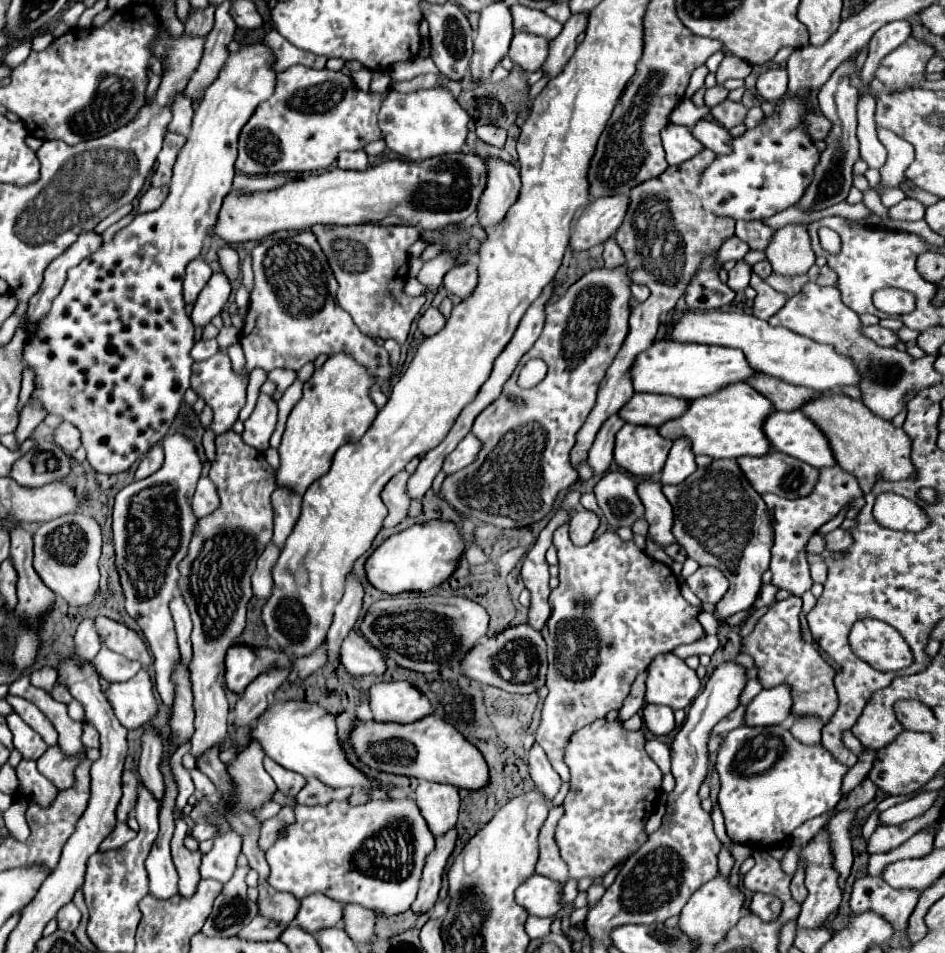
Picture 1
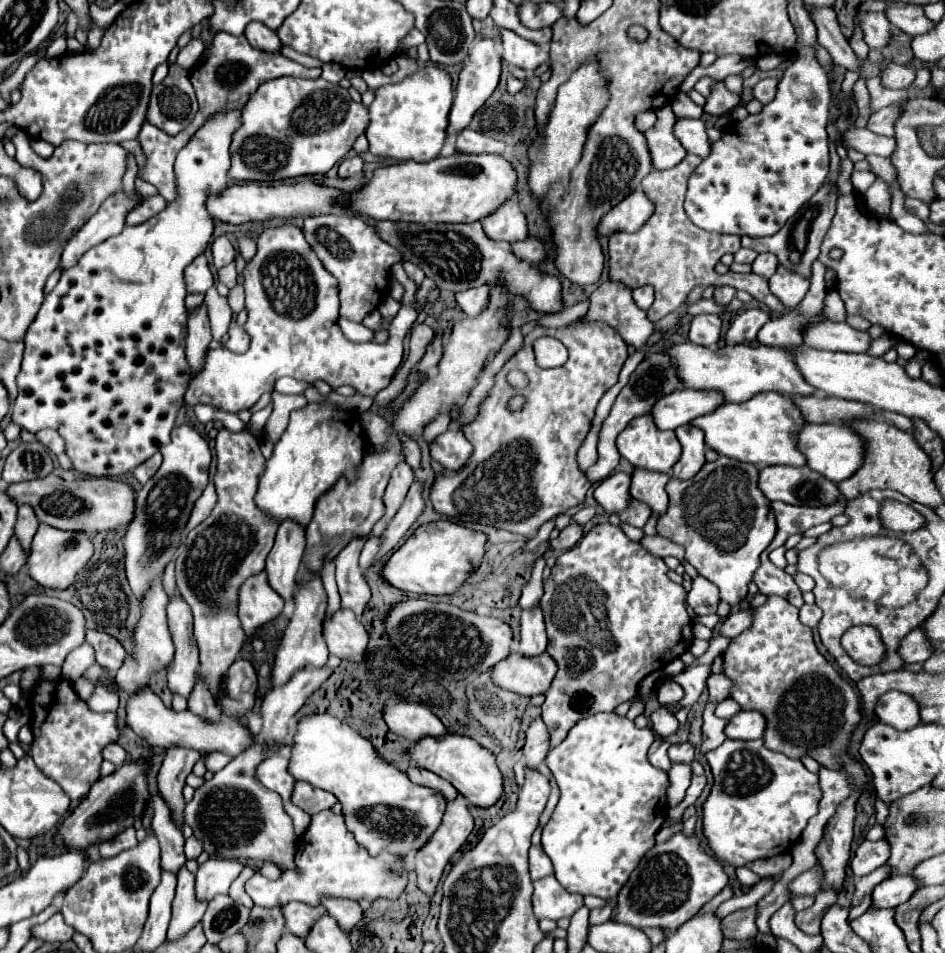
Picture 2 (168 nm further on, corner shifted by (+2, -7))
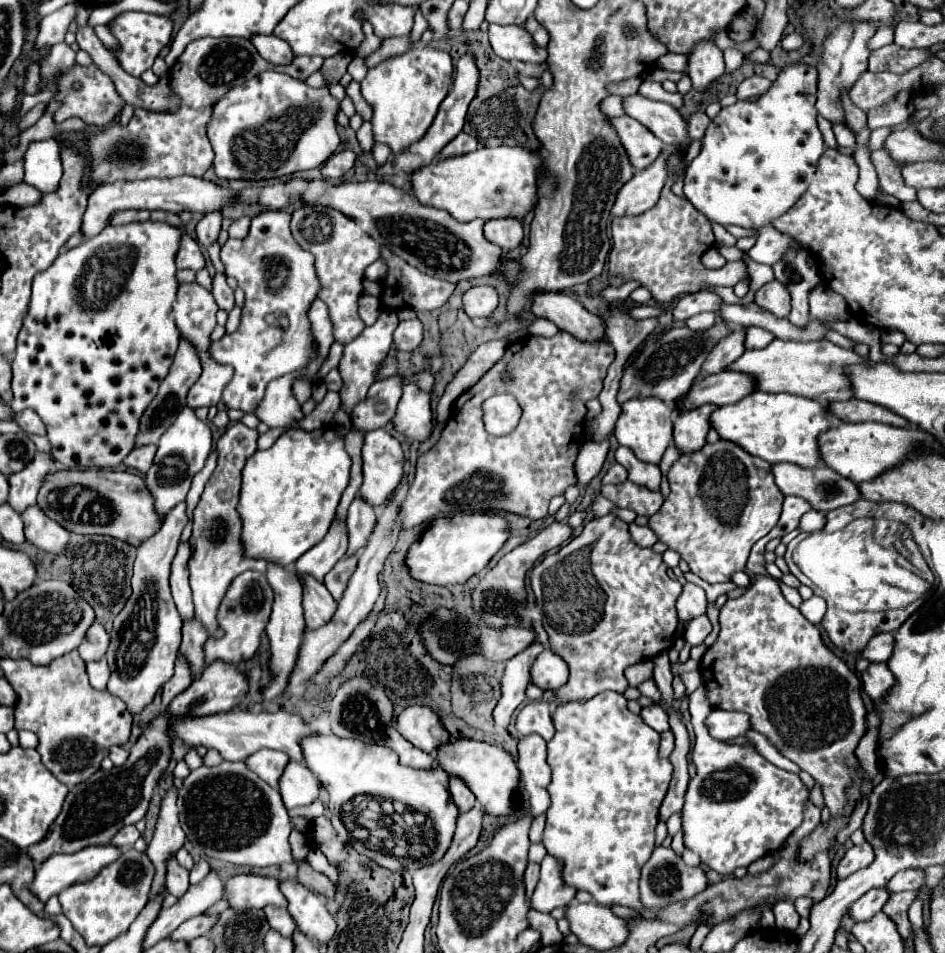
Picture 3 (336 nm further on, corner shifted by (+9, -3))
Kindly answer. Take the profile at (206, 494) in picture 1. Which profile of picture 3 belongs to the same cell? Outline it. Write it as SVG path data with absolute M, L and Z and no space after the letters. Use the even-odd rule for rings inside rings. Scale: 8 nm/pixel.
M180 503L166 515L160 531L138 545L132 575L132 595L118 617L114 617L114 629L110 631L110 647L106 653L106 661L112 671L108 691L126 703L130 715L144 711L144 707L154 701L160 687L174 675L174 661L182 639L182 619L178 617L178 609L174 609L168 579L170 565L186 523L186 503Z

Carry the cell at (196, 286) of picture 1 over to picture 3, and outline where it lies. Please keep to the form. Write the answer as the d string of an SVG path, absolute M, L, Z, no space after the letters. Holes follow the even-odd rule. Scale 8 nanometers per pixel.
M184 233L180 239L180 247L176 253L176 267L178 269L194 269L194 271L204 267L204 255L200 251L200 245L188 233Z

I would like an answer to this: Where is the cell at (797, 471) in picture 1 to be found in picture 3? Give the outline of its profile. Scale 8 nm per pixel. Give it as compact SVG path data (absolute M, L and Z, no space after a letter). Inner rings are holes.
M776 463L776 465L772 465L772 473L774 473L778 489L784 495L804 497L816 511L822 511L822 513L828 513L828 511L838 509L842 505L850 505L860 499L858 483L842 477L840 473L834 473L834 469L830 469L826 465L818 465L814 469L804 469L794 463Z

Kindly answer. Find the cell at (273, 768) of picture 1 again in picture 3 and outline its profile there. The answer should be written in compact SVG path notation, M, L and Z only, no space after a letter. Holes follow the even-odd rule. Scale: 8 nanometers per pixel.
M260 749L260 751L252 753L250 757L246 757L248 769L254 771L258 777L262 777L262 781L266 781L272 787L278 785L278 779L282 775L286 763L288 763L288 757L282 751Z

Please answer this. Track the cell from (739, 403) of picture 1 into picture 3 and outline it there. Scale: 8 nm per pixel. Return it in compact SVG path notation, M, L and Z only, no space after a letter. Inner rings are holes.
M752 393L734 405L722 405L716 409L710 417L710 423L722 439L734 441L750 455L756 455L770 465L786 461L812 469L822 463L818 435L832 427L834 419L830 419L830 409L826 403L790 393Z

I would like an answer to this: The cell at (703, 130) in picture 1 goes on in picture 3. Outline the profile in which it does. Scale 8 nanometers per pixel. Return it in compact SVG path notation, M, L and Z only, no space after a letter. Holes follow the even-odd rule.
M634 93L622 99L624 113L648 127L664 145L686 141L686 119L668 103L652 101Z

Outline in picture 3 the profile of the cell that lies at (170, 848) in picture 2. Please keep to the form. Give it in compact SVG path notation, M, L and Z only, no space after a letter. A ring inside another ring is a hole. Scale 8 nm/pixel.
M176 859L168 861L168 875L166 875L166 889L168 889L168 893L172 893L176 897L182 897L188 887L190 887L190 883L188 883L188 869L180 867Z

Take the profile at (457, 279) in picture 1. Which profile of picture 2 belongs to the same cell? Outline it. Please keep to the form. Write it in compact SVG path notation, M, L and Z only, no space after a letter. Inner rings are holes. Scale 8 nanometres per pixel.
M481 285L481 287L473 287L473 289L465 289L461 293L455 293L457 305L469 317L475 317L481 313L481 309L487 305L487 297L489 297L489 285Z

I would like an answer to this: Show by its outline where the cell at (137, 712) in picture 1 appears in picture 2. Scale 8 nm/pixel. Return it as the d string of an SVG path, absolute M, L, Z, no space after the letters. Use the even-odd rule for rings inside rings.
M145 687L145 689L141 689L141 693L133 693L133 697L129 697L127 709L125 709L125 721L127 721L127 727L133 729L141 739L145 739L147 743L153 743L153 745L161 745L161 747L183 745L183 747L191 747L197 751L223 751L223 753L235 757L245 747L249 747L253 741L251 733L237 719L231 723L215 725L205 719L199 719L189 709L177 713L173 709L167 709L163 705L163 701L159 699L159 695L155 695L149 687Z

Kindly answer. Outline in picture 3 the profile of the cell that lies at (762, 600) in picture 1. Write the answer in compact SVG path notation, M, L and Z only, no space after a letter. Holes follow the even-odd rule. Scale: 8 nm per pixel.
M702 615L702 617L696 617L694 621L690 621L690 623L686 625L682 637L684 637L684 641L690 643L690 645L702 645L710 631L712 631L712 623L710 623L710 619L708 619L706 615Z

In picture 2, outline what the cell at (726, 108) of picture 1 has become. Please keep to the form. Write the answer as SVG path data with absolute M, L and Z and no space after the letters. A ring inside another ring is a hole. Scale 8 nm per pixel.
M719 81L705 103L705 113L713 117L723 117L723 115L729 115L737 105L739 105L739 95L729 93L725 85Z

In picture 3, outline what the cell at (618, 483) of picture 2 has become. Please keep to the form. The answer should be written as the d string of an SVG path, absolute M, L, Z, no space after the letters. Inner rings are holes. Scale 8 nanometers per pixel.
M614 463L614 465L608 469L608 473L604 475L602 483L604 483L604 485L608 485L608 483L624 483L626 479L628 479L628 471L626 471L620 463Z

